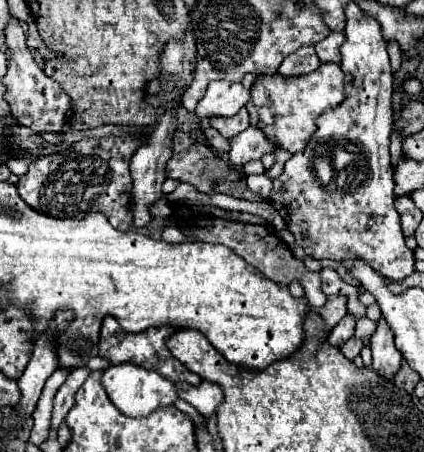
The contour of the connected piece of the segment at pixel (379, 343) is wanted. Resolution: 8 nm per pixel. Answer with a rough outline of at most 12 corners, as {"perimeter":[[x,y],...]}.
{"perimeter":[[384,319],[372,335],[372,369],[392,379],[402,355]]}

